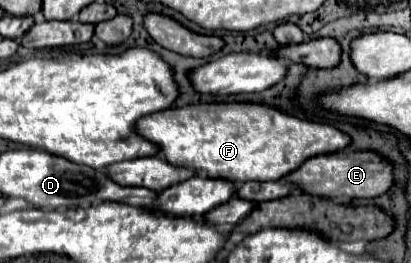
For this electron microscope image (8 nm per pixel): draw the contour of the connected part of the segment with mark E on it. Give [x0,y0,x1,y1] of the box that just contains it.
[287,151,395,199]

